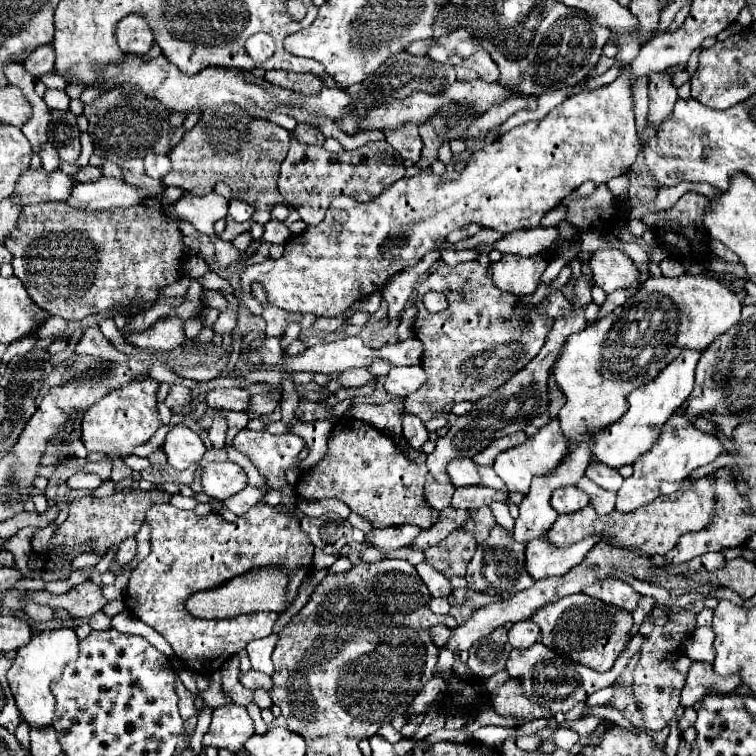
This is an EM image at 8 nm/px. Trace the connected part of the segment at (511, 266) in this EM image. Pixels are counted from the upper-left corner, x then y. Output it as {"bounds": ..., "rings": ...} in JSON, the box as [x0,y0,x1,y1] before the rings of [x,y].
{"bounds":[490,254,548,296],"rings":[[[504,254],[498,262],[490,264],[490,276],[492,282],[514,296],[528,296],[536,290],[540,274],[546,270],[548,262],[536,254],[536,256],[516,256],[516,254]]]}

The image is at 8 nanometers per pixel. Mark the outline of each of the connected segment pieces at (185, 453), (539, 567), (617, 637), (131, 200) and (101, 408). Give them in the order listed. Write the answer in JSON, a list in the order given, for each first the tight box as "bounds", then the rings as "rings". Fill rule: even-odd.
[{"bounds":[164,424,206,470],"rings":[[[178,424],[168,432],[164,452],[170,466],[174,466],[176,470],[186,470],[190,464],[202,460],[206,446],[196,432],[192,432],[184,424]]]},{"bounds":[526,536,598,580],"rings":[[[590,536],[582,542],[576,542],[568,548],[556,548],[546,538],[536,538],[526,544],[526,570],[534,580],[554,578],[566,574],[570,568],[580,564],[594,544],[598,544],[598,536]]]},{"bounds":[532,594,632,672],"rings":[[[574,594],[570,598],[554,602],[552,606],[544,606],[532,616],[532,620],[540,626],[542,644],[598,672],[612,668],[612,664],[628,644],[628,632],[632,628],[632,614],[586,594]]]},{"bounds":[68,176,144,208],"rings":[[[102,176],[94,184],[74,184],[68,206],[74,208],[128,208],[142,204],[144,194],[126,182]]]},{"bounds":[81,378,162,456],"rings":[[[144,378],[138,382],[128,382],[126,386],[118,386],[110,390],[104,398],[100,398],[88,412],[84,412],[81,423],[81,437],[88,452],[102,454],[120,454],[130,456],[132,450],[150,440],[150,436],[162,426],[158,414],[158,382],[152,378]]]}]

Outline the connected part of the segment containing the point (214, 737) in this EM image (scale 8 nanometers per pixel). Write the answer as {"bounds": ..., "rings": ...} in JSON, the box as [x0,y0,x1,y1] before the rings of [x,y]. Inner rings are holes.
{"bounds":[202,704,254,752],"rings":[[[226,704],[214,710],[202,746],[216,746],[238,752],[252,734],[254,734],[254,722],[248,716],[246,708],[236,704]]]}

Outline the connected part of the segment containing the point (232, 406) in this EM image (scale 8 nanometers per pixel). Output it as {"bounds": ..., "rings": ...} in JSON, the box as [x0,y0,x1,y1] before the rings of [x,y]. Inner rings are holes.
{"bounds":[206,388,248,412],"rings":[[[244,388],[210,390],[206,396],[206,404],[210,408],[228,408],[228,410],[236,410],[236,412],[246,412],[248,390],[244,390]]]}

